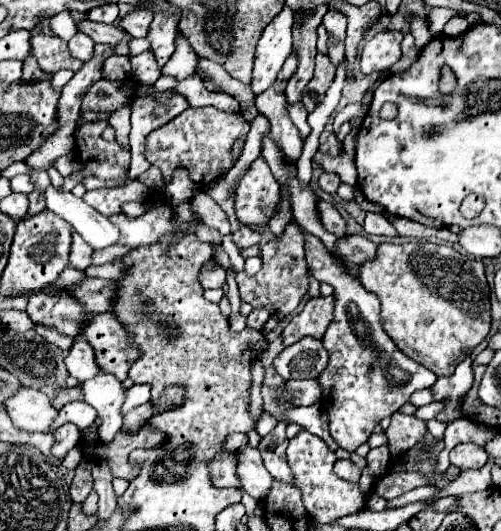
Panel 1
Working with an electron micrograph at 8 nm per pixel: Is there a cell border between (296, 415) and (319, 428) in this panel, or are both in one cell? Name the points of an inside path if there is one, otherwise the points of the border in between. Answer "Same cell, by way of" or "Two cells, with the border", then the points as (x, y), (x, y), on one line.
Same cell, by way of (309, 418)

